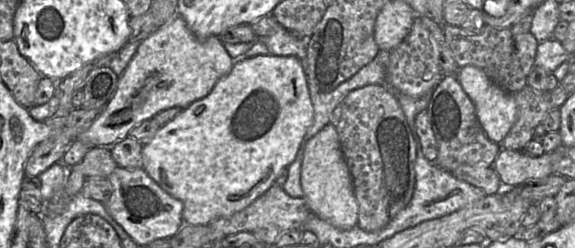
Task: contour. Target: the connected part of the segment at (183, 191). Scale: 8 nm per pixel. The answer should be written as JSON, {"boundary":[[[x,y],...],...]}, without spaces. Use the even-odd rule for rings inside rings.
{"boundary":[[[270,54],[239,58],[234,61],[230,72],[215,84],[207,96],[193,102],[171,121],[161,126],[153,139],[142,148],[142,168],[166,193],[183,203],[184,224],[208,225],[217,218],[230,217],[249,206],[275,183],[282,170],[287,169],[293,163],[307,130],[313,124],[314,109],[310,100],[307,76],[298,58]]]}

